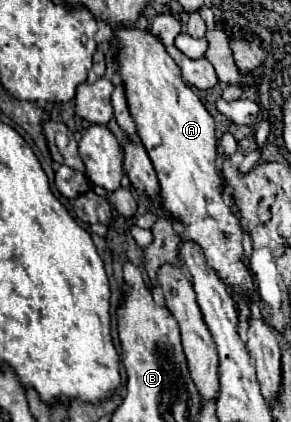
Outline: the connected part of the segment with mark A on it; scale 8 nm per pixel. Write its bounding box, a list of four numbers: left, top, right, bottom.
[111,24,253,298]

